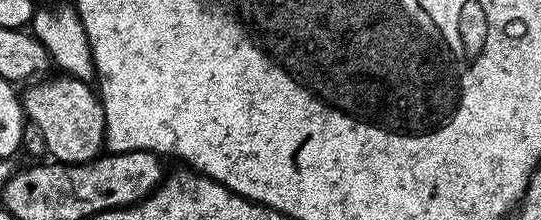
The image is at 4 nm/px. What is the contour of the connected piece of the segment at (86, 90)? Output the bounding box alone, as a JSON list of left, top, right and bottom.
[22,76,107,165]

